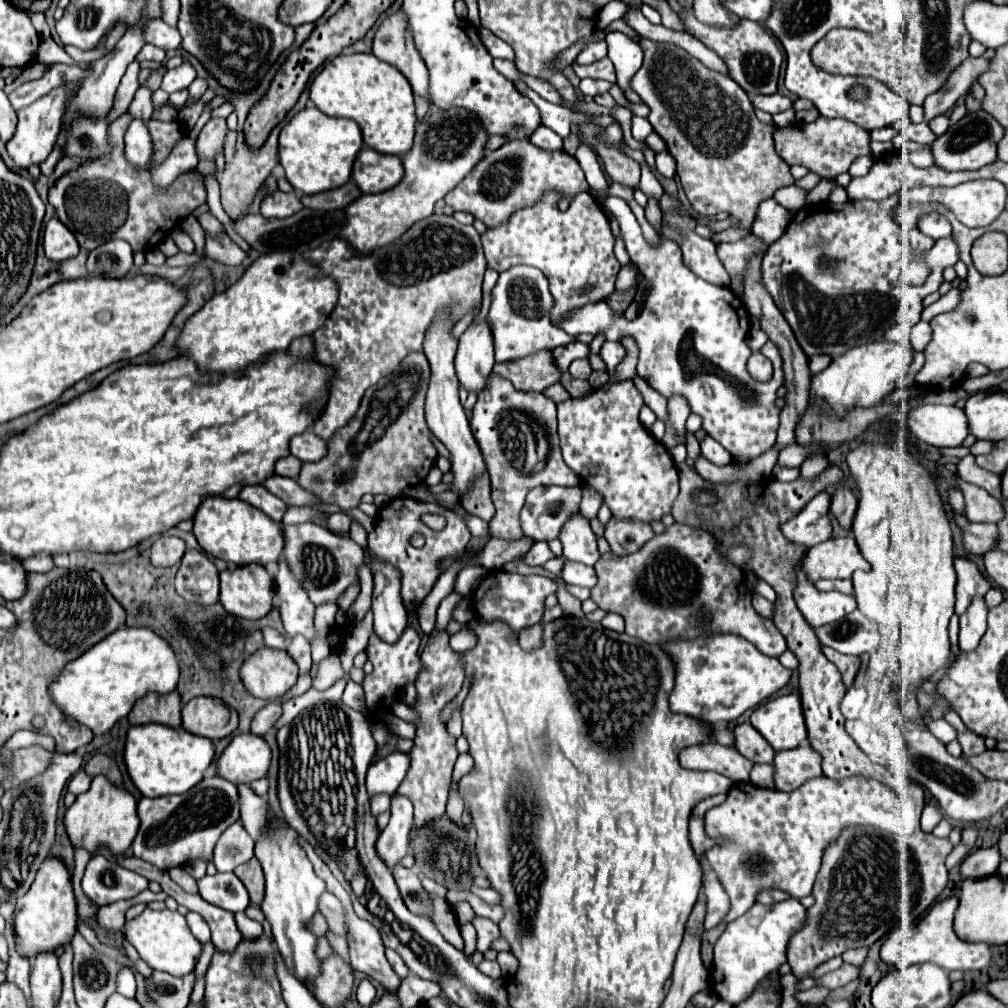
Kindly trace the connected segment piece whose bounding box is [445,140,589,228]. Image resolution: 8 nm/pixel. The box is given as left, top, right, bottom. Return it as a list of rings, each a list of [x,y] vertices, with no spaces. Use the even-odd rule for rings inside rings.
[[[513,140],[513,144],[503,144],[499,150],[481,158],[481,162],[445,196],[453,210],[471,212],[485,226],[497,226],[507,220],[507,216],[521,208],[537,202],[545,190],[559,190],[565,194],[559,208],[569,206],[569,198],[577,192],[587,192],[583,170],[579,162],[565,152],[541,152],[529,140]]]

